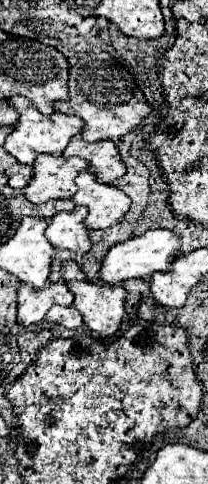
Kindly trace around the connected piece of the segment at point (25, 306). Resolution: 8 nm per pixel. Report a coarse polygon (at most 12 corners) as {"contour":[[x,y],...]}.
{"contour":[[64,282],[18,290],[20,326],[42,322],[46,312],[72,304]]}

